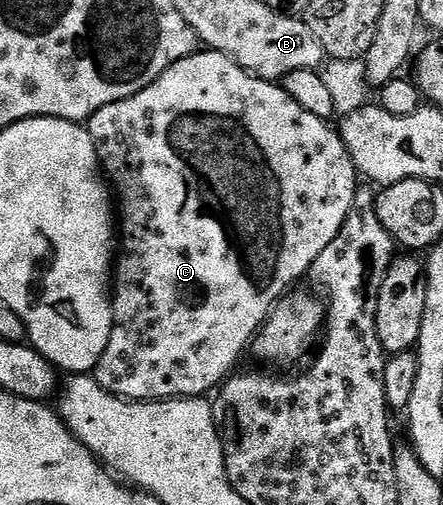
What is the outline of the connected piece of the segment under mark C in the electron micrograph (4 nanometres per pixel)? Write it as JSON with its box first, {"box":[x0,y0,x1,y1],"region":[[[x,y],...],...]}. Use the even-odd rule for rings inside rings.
{"box":[87,49,359,401],"region":[[[208,49],[198,50],[196,53],[181,59],[175,65],[171,65],[158,79],[151,81],[147,89],[127,97],[123,101],[115,101],[103,109],[99,109],[87,120],[87,126],[91,133],[91,141],[95,141],[97,158],[100,159],[104,174],[115,192],[116,202],[119,204],[119,258],[115,263],[115,290],[113,296],[113,328],[111,337],[107,341],[107,349],[103,349],[103,357],[99,357],[95,368],[95,378],[103,389],[107,389],[113,395],[119,395],[123,399],[134,401],[156,401],[158,399],[192,399],[194,397],[205,397],[210,393],[216,392],[226,379],[234,374],[237,362],[241,359],[241,354],[250,350],[251,344],[262,325],[267,322],[270,311],[277,306],[281,296],[286,294],[294,286],[296,279],[301,279],[310,274],[313,270],[313,263],[335,241],[339,229],[343,229],[343,221],[347,221],[347,213],[351,213],[353,202],[357,196],[359,186],[359,176],[356,165],[351,161],[349,150],[345,147],[345,142],[341,140],[340,134],[336,130],[329,128],[330,124],[324,119],[320,119],[315,113],[308,112],[299,105],[295,98],[285,92],[282,84],[277,81],[260,79],[258,75],[253,75],[250,71],[244,71],[233,59],[227,58],[223,53]]]}

